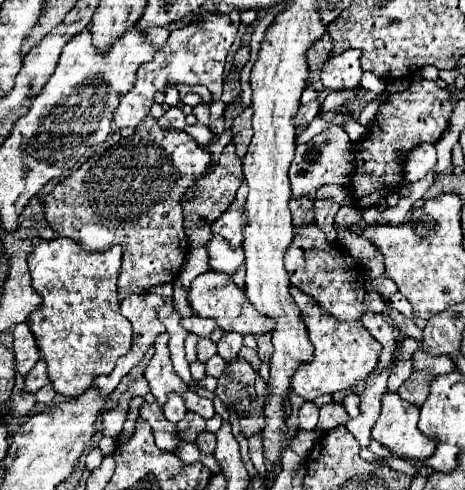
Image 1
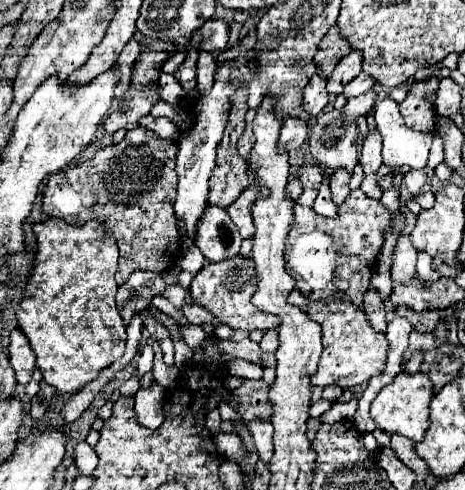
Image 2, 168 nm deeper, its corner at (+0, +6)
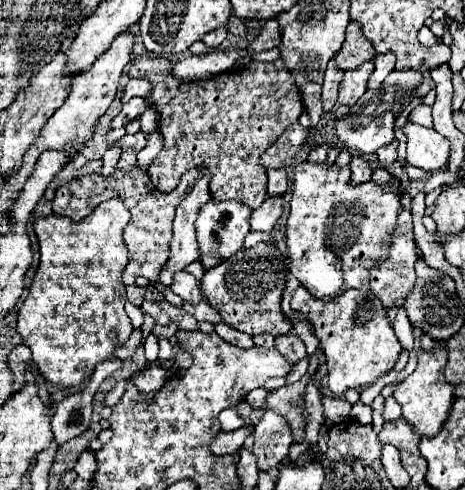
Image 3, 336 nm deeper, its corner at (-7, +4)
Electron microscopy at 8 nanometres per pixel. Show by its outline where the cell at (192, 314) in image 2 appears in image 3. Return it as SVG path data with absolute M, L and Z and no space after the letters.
M202 299L202 301L200 301L200 303L196 303L196 305L184 303L182 307L184 307L192 317L196 317L198 321L208 321L208 323L212 323L212 325L216 325L216 323L220 323L220 321L222 321L220 313L218 313L216 309L212 309L212 307L210 307L210 303L208 303L206 299Z

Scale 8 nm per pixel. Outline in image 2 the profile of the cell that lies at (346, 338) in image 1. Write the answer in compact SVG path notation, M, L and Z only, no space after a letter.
M293 289L287 297L289 303L301 307L305 313L309 313L321 327L323 327L323 355L319 361L317 373L311 377L311 385L315 387L329 387L339 385L341 389L349 389L355 385L361 385L363 381L369 381L377 373L381 373L387 357L387 337L381 331L375 331L371 323L367 321L361 307L353 305L345 295L337 293L333 299L309 303L307 297L299 293L299 289Z

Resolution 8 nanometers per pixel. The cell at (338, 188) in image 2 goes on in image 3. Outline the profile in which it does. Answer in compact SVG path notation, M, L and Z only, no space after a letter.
M352 157L352 161L350 161L350 183L352 185L362 185L364 181L370 179L370 173L372 173L372 169L370 169L368 161L364 161L362 157Z

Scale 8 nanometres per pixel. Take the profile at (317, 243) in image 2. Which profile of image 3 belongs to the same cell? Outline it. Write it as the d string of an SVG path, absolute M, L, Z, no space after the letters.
M308 161L296 165L286 227L292 275L322 301L334 299L346 289L358 289L368 295L370 271L388 257L400 207L400 197L376 183L352 187L348 167L334 169Z

